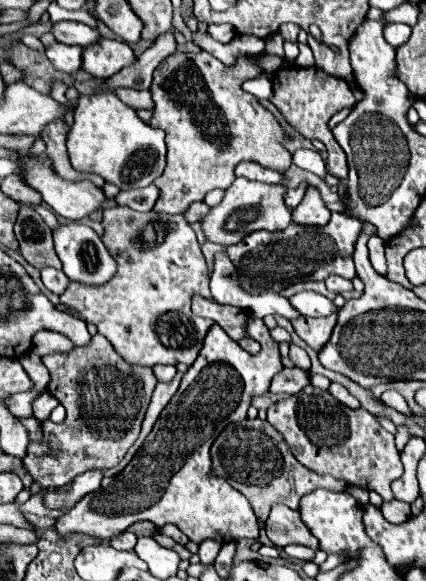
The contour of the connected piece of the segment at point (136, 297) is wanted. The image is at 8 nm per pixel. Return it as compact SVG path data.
M113 206L113 208L107 208L103 210L103 244L107 244L107 250L111 252L111 256L115 258L117 262L117 276L115 280L111 280L109 284L101 286L101 288L81 288L81 284L69 284L69 288L65 290L65 294L59 298L59 302L63 306L69 308L69 314L71 316L77 316L79 320L85 320L87 324L95 324L95 328L99 330L99 334L103 334L115 348L121 356L125 356L125 360L129 360L131 364L145 364L145 366L155 366L155 364L179 364L179 362L185 362L187 366L191 366L203 346L203 338L207 334L207 330L215 324L213 320L209 318L197 318L193 316L191 312L191 300L193 296L203 296L207 300L215 300L209 292L209 276L207 276L207 266L205 266L205 258L201 254L201 248L197 244L197 238L195 238L195 232L191 230L189 222L183 220L185 216L183 214L175 214L175 216L169 216L169 214L157 214L157 212L135 212L127 206Z

